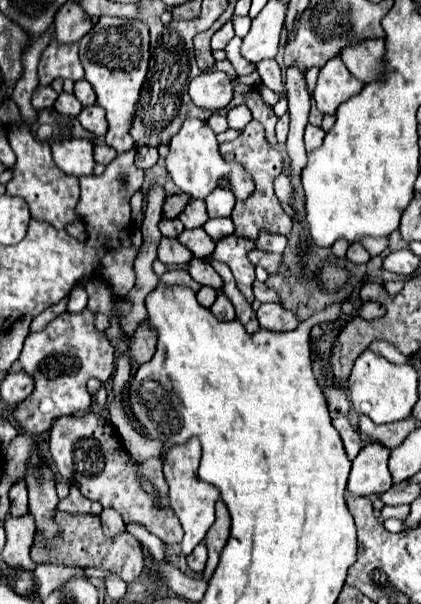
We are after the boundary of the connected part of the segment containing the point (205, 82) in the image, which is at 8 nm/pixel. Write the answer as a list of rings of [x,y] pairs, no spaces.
[[[201,72],[189,84],[189,96],[199,108],[219,110],[219,108],[225,108],[231,102],[235,84],[259,86],[261,84],[261,76],[257,76],[257,72],[253,72],[249,76],[231,78],[225,72]]]

